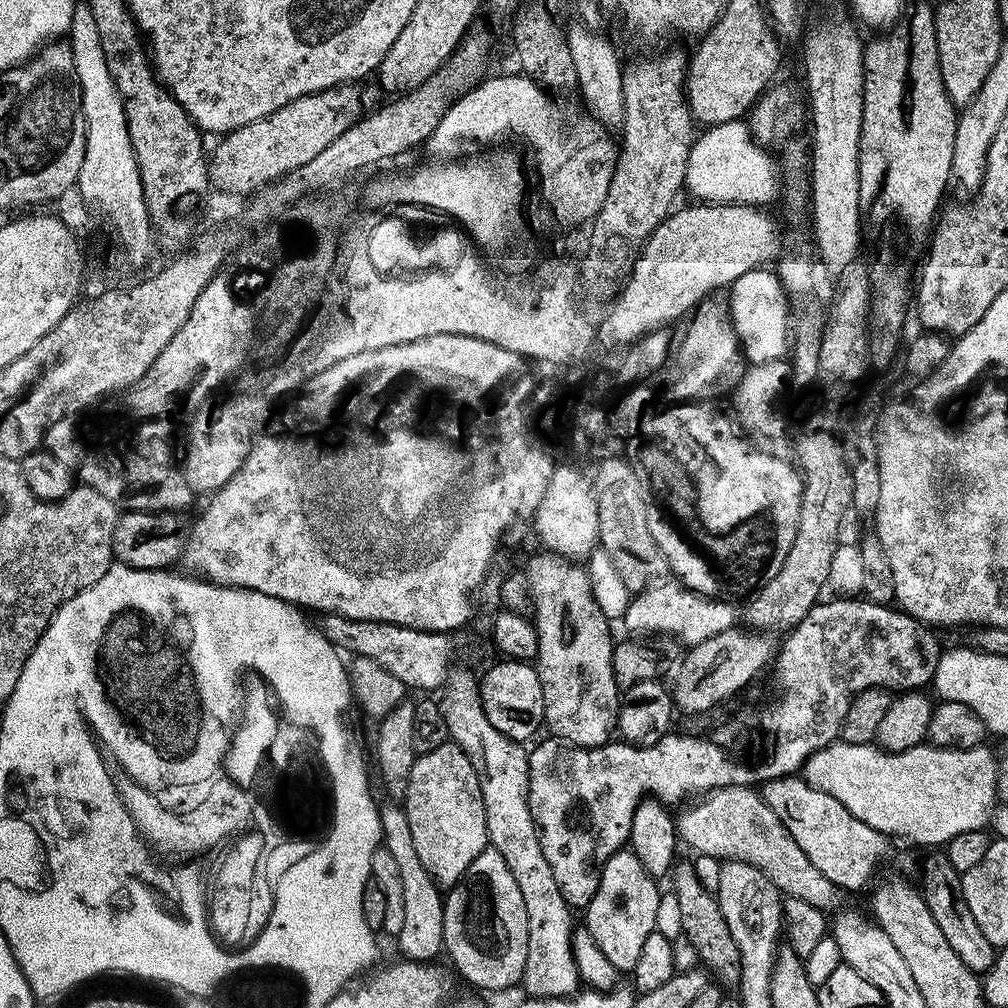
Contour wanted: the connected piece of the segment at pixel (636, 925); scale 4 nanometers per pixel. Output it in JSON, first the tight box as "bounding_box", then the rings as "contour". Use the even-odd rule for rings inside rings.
{"bounding_box":[586,850,662,974],"contour":[[[631,850],[615,852],[599,869],[599,874],[598,890],[586,909],[586,927],[598,950],[610,960],[610,966],[628,974],[635,968],[638,954],[642,954],[642,942],[656,931],[655,914],[662,892],[656,889],[657,881],[649,876]]]}

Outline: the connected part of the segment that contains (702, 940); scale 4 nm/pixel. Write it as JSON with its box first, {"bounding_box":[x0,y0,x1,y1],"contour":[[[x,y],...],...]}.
{"bounding_box":[670,862,740,985],"contour":[[[692,862],[679,864],[677,863],[671,869],[670,879],[672,878],[674,890],[672,892],[679,907],[682,934],[689,940],[691,946],[694,946],[694,950],[697,952],[697,961],[707,969],[711,979],[717,985],[739,985],[740,955],[738,954],[738,946],[734,946],[734,938],[726,927],[726,918],[722,918],[722,910],[718,906],[716,897],[700,882]]]}

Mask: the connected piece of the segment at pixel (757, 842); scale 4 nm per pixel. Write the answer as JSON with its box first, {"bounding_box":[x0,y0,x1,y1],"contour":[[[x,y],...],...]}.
{"bounding_box":[675,787,842,910],"contour":[[[755,787],[716,788],[688,806],[675,821],[675,831],[683,843],[685,840],[693,848],[693,853],[712,856],[719,862],[740,860],[757,868],[787,898],[802,898],[802,902],[821,910],[839,906],[842,890],[802,854],[802,846],[790,838],[790,830],[782,826],[778,814],[770,810]]]}

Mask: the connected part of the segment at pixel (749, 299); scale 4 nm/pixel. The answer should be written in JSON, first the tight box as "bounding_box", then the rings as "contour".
{"bounding_box":[726,266,790,365],"contour":[[[764,266],[755,268],[753,272],[742,274],[742,278],[733,281],[726,295],[726,307],[731,313],[733,329],[736,331],[736,339],[740,341],[745,361],[749,365],[783,361],[790,352],[790,300],[778,283],[775,273]]]}

